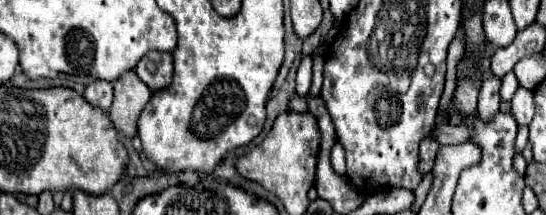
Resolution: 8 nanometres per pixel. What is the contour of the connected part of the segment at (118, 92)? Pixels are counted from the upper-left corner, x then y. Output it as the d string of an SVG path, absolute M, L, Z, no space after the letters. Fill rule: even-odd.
M125 72L121 78L113 82L115 98L109 108L109 118L115 124L117 130L121 130L127 138L133 138L137 134L137 118L141 114L141 108L151 98L149 86L137 76L137 72Z

